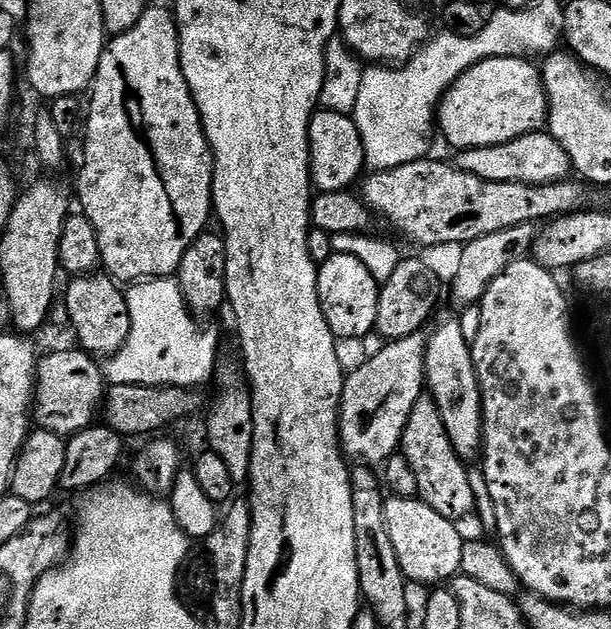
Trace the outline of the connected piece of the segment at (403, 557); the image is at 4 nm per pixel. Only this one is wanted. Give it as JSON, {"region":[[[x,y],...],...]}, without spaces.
{"region":[[[390,495],[385,501],[385,522],[406,581],[437,586],[440,580],[452,581],[460,573],[466,537],[454,521],[431,510],[420,498]]]}

